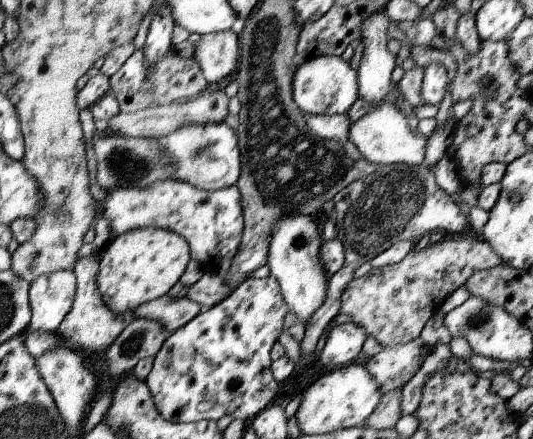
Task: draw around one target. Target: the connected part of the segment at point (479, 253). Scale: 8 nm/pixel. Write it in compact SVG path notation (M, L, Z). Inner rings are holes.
M445 236L443 240L439 241L435 244L429 244L427 248L424 248L423 250L420 250L417 252L417 250L413 249L401 262L398 262L397 264L392 264L391 266L383 267L382 269L376 268L371 269L369 272L367 272L366 275L361 276L360 278L352 278L349 281L349 284L345 287L345 290L341 293L340 298L340 314L347 314L347 316L351 316L351 320L358 326L363 328L365 330L367 336L371 334L373 338L377 342L379 342L383 347L392 347L395 345L402 345L408 342L411 342L412 340L415 340L417 337L420 336L421 331L423 330L423 327L425 324L427 324L427 321L433 316L433 314L436 313L436 310L440 308L441 304L443 304L443 301L447 296L449 296L455 289L459 288L461 285L465 285L466 281L468 281L473 274L479 271L489 270L493 267L498 267L499 265L503 265L504 262L501 260L501 257L491 248L491 245L488 242L485 242L481 238L451 238L448 236Z

